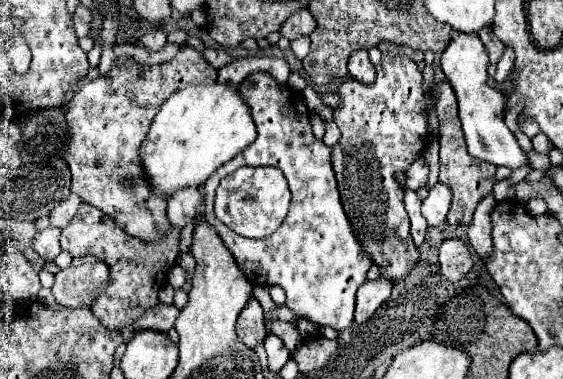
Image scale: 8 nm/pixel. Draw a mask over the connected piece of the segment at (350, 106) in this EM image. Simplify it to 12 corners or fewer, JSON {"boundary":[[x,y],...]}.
{"boundary":[[382,53],[336,95],[332,167],[382,275],[418,263],[396,173],[428,141],[432,87]]}

